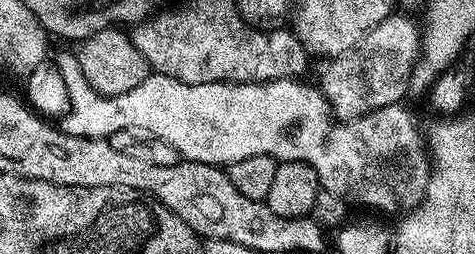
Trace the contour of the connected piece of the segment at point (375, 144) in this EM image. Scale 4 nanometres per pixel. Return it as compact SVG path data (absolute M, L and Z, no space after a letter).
M60 53L56 57L56 65L60 68L59 84L64 86L66 94L66 112L63 114L64 122L62 128L65 133L74 135L75 137L98 137L101 139L115 138L115 133L124 133L129 129L132 133L149 133L152 137L157 137L164 145L169 145L174 152L186 161L197 161L198 163L206 163L217 167L227 167L238 163L238 159L250 159L250 155L270 155L276 158L277 162L282 161L301 161L310 167L314 167L314 171L320 180L321 189L331 191L332 194L338 195L349 207L356 205L365 205L368 209L377 209L380 213L400 213L399 215L407 215L416 209L422 203L426 195L428 180L432 174L430 164L430 153L426 148L426 137L420 134L420 129L416 126L416 121L412 118L412 113L408 109L404 109L403 104L387 105L381 109L375 109L372 113L366 113L361 117L355 117L352 120L337 119L334 116L333 105L324 95L324 90L315 84L307 85L304 79L289 79L286 81L215 81L214 83L182 83L178 79L170 79L161 73L152 73L145 81L138 83L138 87L134 87L134 91L126 91L122 95L114 95L107 97L102 95L90 87L90 83L86 79L86 75L82 75L82 67L78 63L76 53Z

